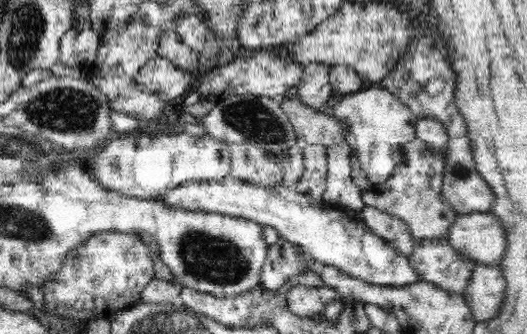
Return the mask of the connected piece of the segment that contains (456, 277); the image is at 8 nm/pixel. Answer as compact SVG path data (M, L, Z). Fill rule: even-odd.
M419 241L409 258L420 280L458 295L464 295L476 265L472 259L460 255L445 241Z

